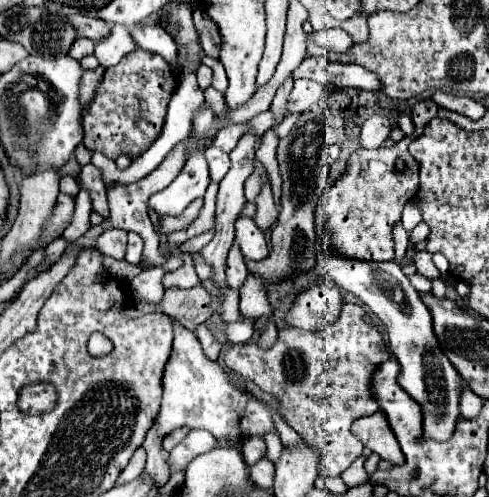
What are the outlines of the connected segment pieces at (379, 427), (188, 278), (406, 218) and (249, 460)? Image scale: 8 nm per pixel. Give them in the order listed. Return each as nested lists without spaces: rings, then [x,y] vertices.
[[[375,412],[371,416],[359,418],[359,422],[355,422],[351,432],[363,442],[365,448],[377,452],[383,460],[391,462],[393,466],[403,464],[403,452],[399,450],[399,442],[391,434],[391,428],[387,426],[383,412]]]
[[[181,253],[180,256],[184,260],[183,266],[165,274],[165,278],[163,278],[165,288],[169,288],[169,286],[193,288],[197,284],[197,274],[195,274],[195,266],[193,266],[191,256],[188,253]]]
[[[405,206],[403,216],[401,216],[401,222],[403,222],[403,228],[405,228],[407,232],[411,232],[411,230],[421,222],[419,208],[417,208],[417,206]]]
[[[252,436],[251,438],[247,439],[250,440],[243,441],[242,446],[244,447],[242,448],[242,454],[245,463],[248,466],[251,466],[260,460],[266,453],[266,444],[264,440],[257,436]]]

